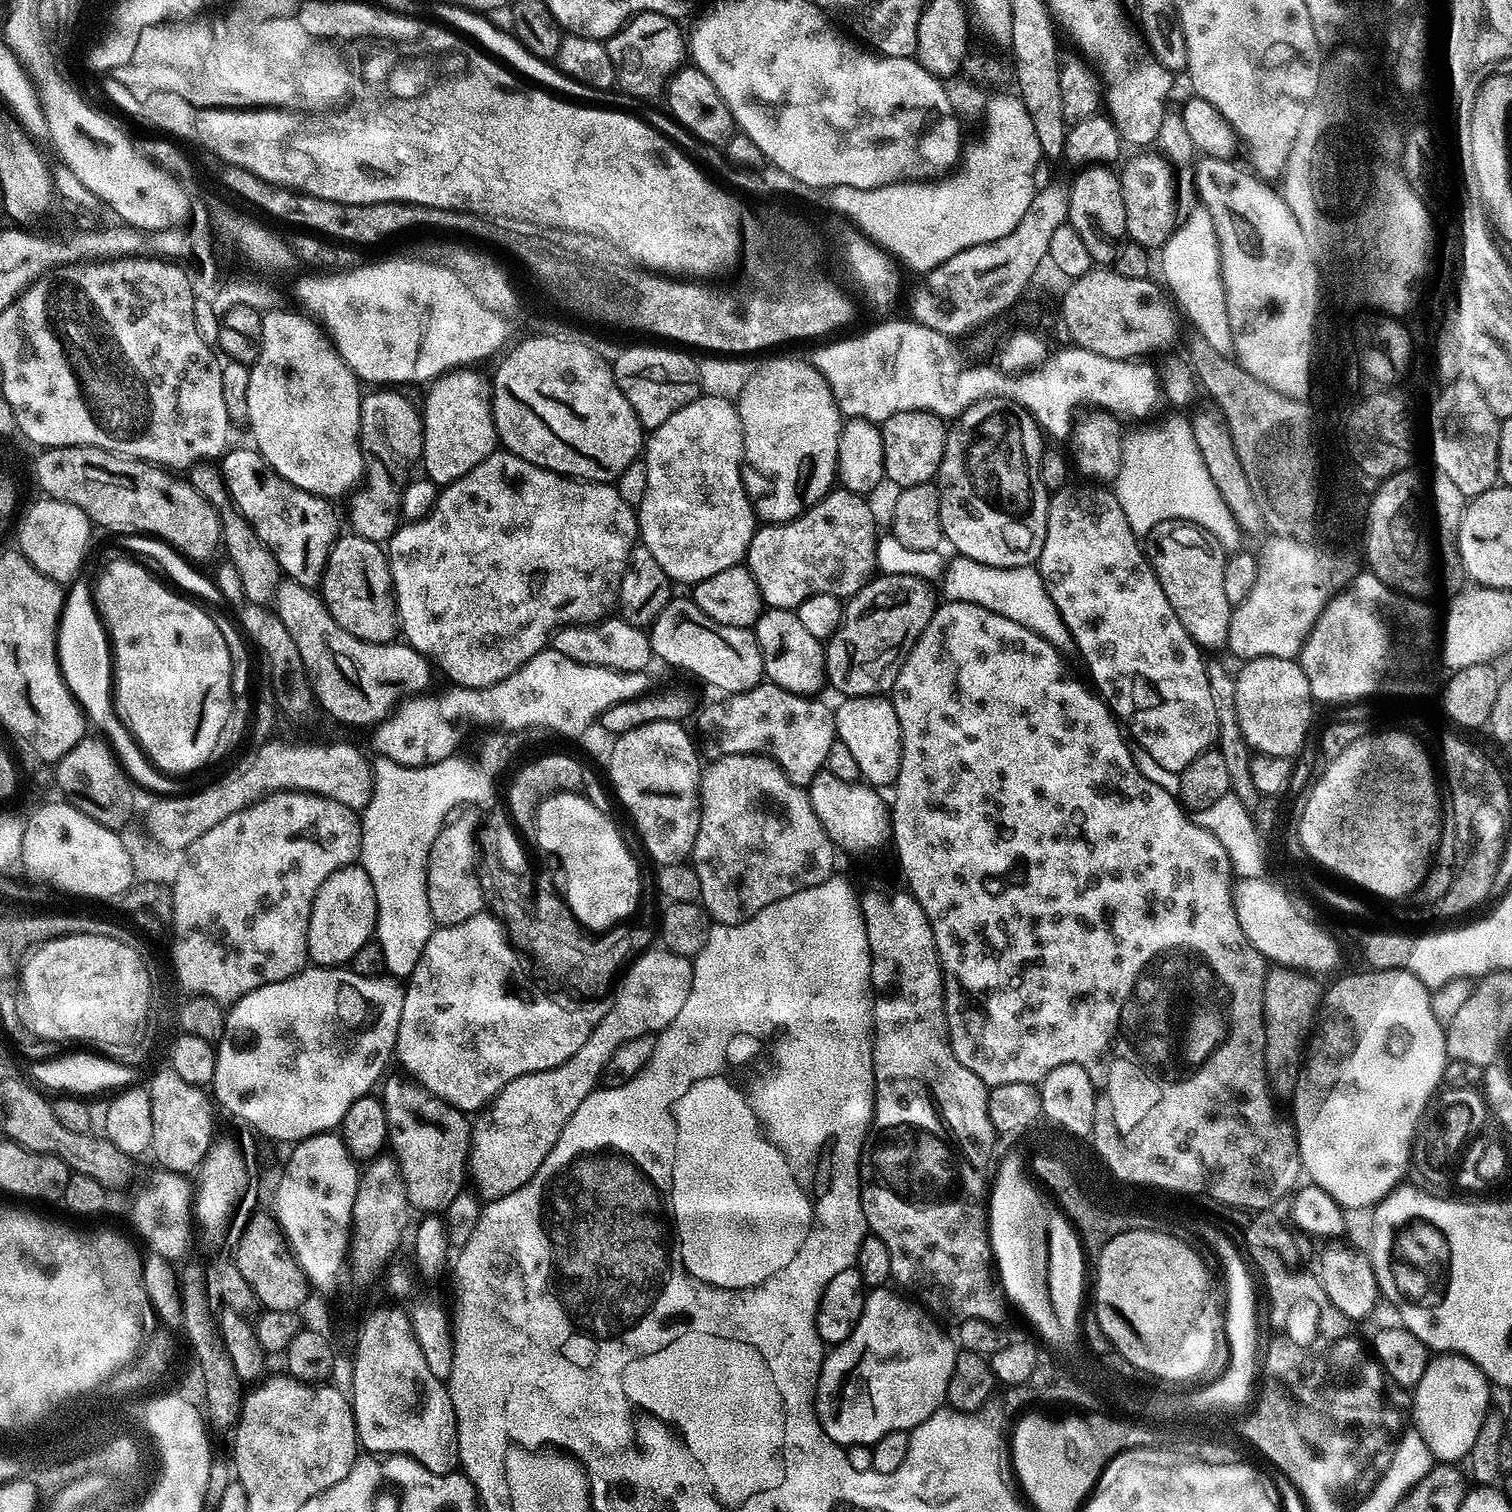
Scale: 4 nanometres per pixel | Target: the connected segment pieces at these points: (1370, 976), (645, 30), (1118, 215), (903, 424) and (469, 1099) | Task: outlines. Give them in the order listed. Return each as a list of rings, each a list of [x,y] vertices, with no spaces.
[[[1367,970],[1360,972],[1357,976],[1344,976],[1341,980],[1333,982],[1322,996],[1322,1015],[1318,1020],[1320,1033],[1311,1041],[1306,1052],[1306,1063],[1301,1067],[1300,1075],[1297,1076],[1292,1092],[1291,1119],[1296,1126],[1296,1137],[1300,1147],[1300,1162],[1307,1179],[1317,1184],[1330,1198],[1334,1198],[1341,1209],[1368,1208],[1380,1203],[1387,1198],[1395,1188],[1405,1179],[1404,1171],[1408,1168],[1408,1159],[1414,1156],[1414,1141],[1418,1135],[1420,1121],[1424,1119],[1426,1109],[1430,1101],[1437,1095],[1444,1079],[1444,1071],[1450,1059],[1448,1055],[1448,1038],[1445,1025],[1440,1024],[1436,1012],[1432,1009],[1432,1000],[1429,989],[1425,988],[1422,981],[1409,972],[1390,970],[1382,972],[1379,970]]]
[[[639,12],[606,41],[610,62],[614,62],[619,91],[633,97],[652,96],[661,91],[666,77],[686,60],[686,40],[680,37],[677,21],[670,16]]]
[[[1100,162],[1084,166],[1080,173],[1073,178],[1068,190],[1068,224],[1072,225],[1082,238],[1083,245],[1089,250],[1093,261],[1100,266],[1111,265],[1114,257],[1121,255],[1120,243],[1125,243],[1126,233],[1124,203],[1120,178],[1115,171],[1111,172]]]
[[[906,410],[882,421],[880,433],[884,455],[884,478],[889,485],[896,484],[897,489],[902,489],[935,481],[948,437],[948,428],[941,417],[933,412]]]
[[[481,914],[458,926],[437,927],[418,958],[418,966],[407,977],[395,1059],[417,1083],[465,1114],[487,1108],[516,1078],[562,1066],[582,1050],[596,1023],[608,1012],[604,1002],[584,1002],[588,1004],[573,1008],[559,1004],[528,977],[520,959],[503,923],[495,915]]]

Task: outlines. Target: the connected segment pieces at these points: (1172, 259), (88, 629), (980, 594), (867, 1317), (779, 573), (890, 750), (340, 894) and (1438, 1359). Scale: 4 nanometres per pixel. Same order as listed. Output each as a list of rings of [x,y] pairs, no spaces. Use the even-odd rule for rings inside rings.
[[[1197,207],[1190,209],[1188,217],[1171,229],[1168,239],[1159,249],[1160,272],[1164,275],[1163,283],[1171,299],[1186,320],[1188,315],[1189,322],[1194,326],[1192,328],[1206,338],[1219,354],[1231,357],[1230,318],[1226,314],[1224,280],[1220,277],[1220,243],[1216,241],[1214,222],[1207,209]]]
[[[76,582],[67,589],[64,610],[60,614],[58,629],[58,655],[60,672],[68,683],[68,688],[84,710],[85,717],[101,728],[116,759],[124,771],[132,777],[141,789],[149,788],[156,794],[172,794],[177,791],[171,775],[162,774],[160,769],[149,760],[144,749],[136,743],[127,723],[118,715],[114,703],[114,657],[110,651],[110,637],[102,623],[102,617],[94,603],[94,592],[81,582]]]
[[[959,554],[953,557],[953,560],[951,558],[947,561],[942,580],[949,601],[965,600],[988,608],[994,614],[1002,614],[1010,618],[1010,622],[1018,622],[1053,642],[1069,639],[1068,627],[1058,614],[1050,594],[1046,594],[1044,583],[1035,567],[991,568]]]
[[[881,1286],[871,1289],[865,1295],[862,1318],[858,1318],[858,1326],[854,1326],[850,1338],[846,1338],[841,1344],[835,1345],[825,1355],[820,1367],[820,1377],[816,1387],[816,1417],[822,1426],[822,1430],[826,1434],[830,1434],[830,1438],[835,1444],[841,1446],[866,1444],[870,1446],[874,1442],[878,1442],[878,1438],[882,1438],[882,1434],[890,1434],[891,1432],[909,1433],[922,1422],[926,1422],[926,1418],[930,1418],[930,1414],[934,1414],[938,1409],[945,1407],[948,1398],[948,1387],[950,1386],[950,1374],[954,1374],[954,1362],[958,1351],[957,1341],[953,1337],[951,1340],[914,1301],[907,1300],[906,1297],[899,1296],[898,1293],[891,1292],[890,1289],[891,1287]]]
[[[837,487],[792,520],[757,527],[748,547],[746,566],[754,574],[767,607],[794,610],[814,594],[850,598],[873,579],[878,531],[872,508],[864,500],[861,493]]]
[[[850,696],[839,702],[841,704],[834,708],[836,735],[842,742],[846,742],[850,755],[857,760],[861,777],[872,786],[895,785],[898,770],[902,766],[902,730],[898,726],[898,714],[894,714],[891,699],[884,696]]]
[[[359,863],[338,869],[322,886],[318,886],[310,910],[308,927],[308,959],[321,968],[347,965],[354,954],[373,939],[376,930],[376,899],[374,882]]]
[[[1436,1354],[1429,1359],[1426,1374],[1422,1374],[1414,1389],[1416,1397],[1412,1400],[1412,1408],[1416,1411],[1415,1427],[1426,1438],[1437,1461],[1460,1462],[1472,1451],[1474,1438],[1478,1438],[1478,1430],[1482,1430],[1482,1424],[1490,1411],[1488,1388],[1490,1389],[1490,1381],[1484,1371],[1465,1356]]]

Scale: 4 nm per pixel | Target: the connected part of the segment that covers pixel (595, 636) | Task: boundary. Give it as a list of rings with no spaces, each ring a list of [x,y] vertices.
[[[605,618],[603,620],[598,620],[595,622],[591,622],[589,624],[565,624],[563,626],[557,627],[556,631],[551,633],[550,636],[550,647],[554,649],[558,654],[566,654],[566,658],[574,658],[574,662],[578,662],[579,664],[593,664],[594,666],[602,666],[603,668],[613,668],[614,670],[618,670],[619,672],[642,672],[645,671],[649,666],[648,663],[653,663],[654,657],[652,655],[652,641],[650,639],[649,633],[645,631],[641,625],[632,624],[630,621],[623,618],[615,618],[616,620],[612,620],[613,618]]]

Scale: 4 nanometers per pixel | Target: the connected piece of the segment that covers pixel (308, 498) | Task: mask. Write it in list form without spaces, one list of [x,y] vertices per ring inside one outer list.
[[[252,446],[229,447],[219,461],[218,467],[224,475],[224,485],[230,498],[240,507],[240,513],[246,518],[246,522],[250,522],[254,534],[258,534],[258,538],[262,538],[262,542],[272,551],[274,558],[278,558],[281,573],[287,579],[299,584],[319,585],[324,579],[324,567],[332,545],[338,539],[336,512],[331,508],[333,505],[327,499],[307,493],[306,490],[292,485],[286,478],[280,477]]]

